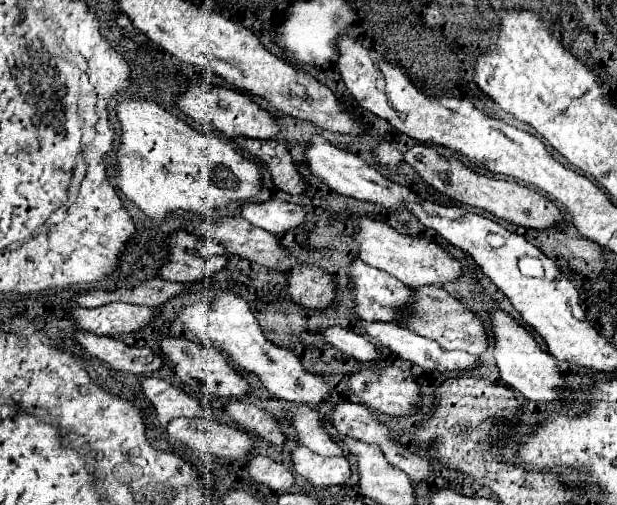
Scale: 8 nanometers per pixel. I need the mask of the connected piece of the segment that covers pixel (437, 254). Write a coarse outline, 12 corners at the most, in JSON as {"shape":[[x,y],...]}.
{"shape":[[355,217],[359,259],[411,289],[461,277],[427,237]]}

